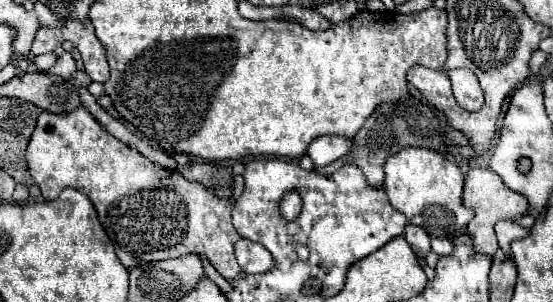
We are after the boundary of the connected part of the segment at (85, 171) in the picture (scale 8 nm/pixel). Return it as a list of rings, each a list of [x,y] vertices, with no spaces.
[[[78,106],[66,114],[40,112],[38,126],[26,150],[26,160],[28,170],[46,200],[56,200],[58,194],[68,186],[84,190],[84,194],[92,200],[110,242],[116,248],[116,256],[128,270],[156,260],[180,258],[190,252],[206,256],[228,282],[234,282],[240,276],[242,268],[234,258],[234,244],[240,240],[240,236],[234,230],[230,218],[232,202],[228,198],[216,198],[200,182],[190,182],[176,170],[166,170],[150,162],[136,148],[130,148],[128,144],[108,134],[84,106]]]

